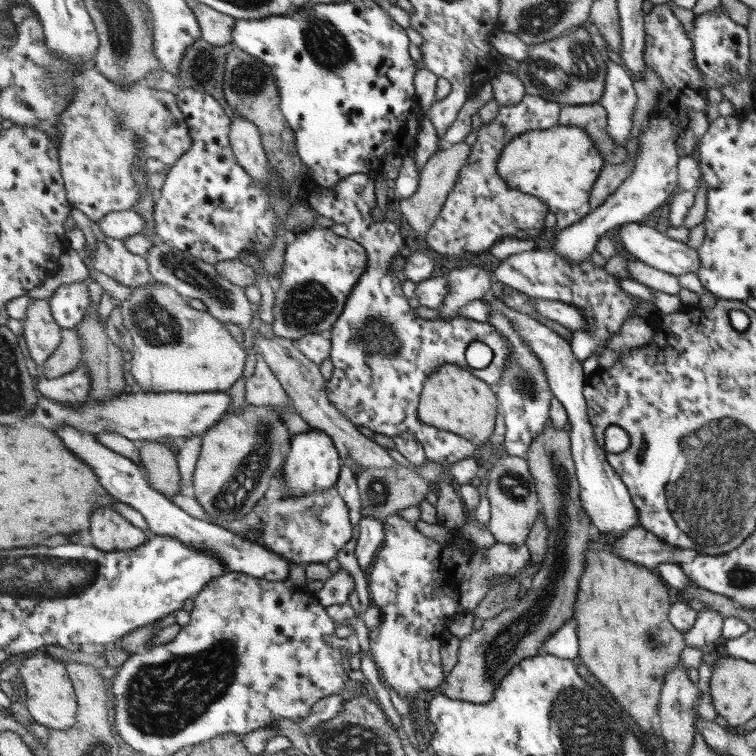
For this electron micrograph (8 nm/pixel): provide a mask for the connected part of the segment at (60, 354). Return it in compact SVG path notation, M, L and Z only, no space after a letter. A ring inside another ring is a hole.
M62 328L63 340L54 356L44 365L45 374L43 377L56 379L73 372L79 364L83 363L83 345L81 335L77 328Z

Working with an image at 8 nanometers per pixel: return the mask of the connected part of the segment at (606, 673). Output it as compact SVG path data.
M598 533L598 537L593 541L588 542L587 547L587 565L585 565L585 573L581 575L579 581L578 596L576 604L574 605L574 618L578 624L578 638L580 639L580 658L588 670L609 690L613 698L623 707L633 721L641 727L643 731L647 731L647 734L655 735L659 728L659 705L661 704L662 686L663 681L666 680L666 673L677 666L677 660L680 660L680 652L686 647L686 642L683 640L677 640L679 638L679 632L675 630L674 624L670 622L670 609L674 604L678 596L678 591L673 589L672 586L667 584L665 579L659 577L659 571L657 569L649 568L641 563L635 563L635 561L629 561L629 559L623 559L619 553L613 551L613 542L619 540L617 535L613 533Z

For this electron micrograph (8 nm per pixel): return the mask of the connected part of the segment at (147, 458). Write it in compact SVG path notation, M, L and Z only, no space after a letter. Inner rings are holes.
M156 440L137 443L141 470L149 479L149 485L165 496L181 495L183 474L179 470L179 452L175 452L169 444L161 444Z

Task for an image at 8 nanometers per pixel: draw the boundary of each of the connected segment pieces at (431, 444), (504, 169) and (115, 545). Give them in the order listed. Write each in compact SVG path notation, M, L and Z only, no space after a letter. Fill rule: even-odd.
M357 173L342 181L333 189L319 187L311 191L309 201L313 208L321 215L328 219L333 219L336 223L344 224L348 228L348 236L355 239L359 244L366 248L368 258L370 258L369 269L367 269L367 284L373 286L373 296L361 296L361 288L355 288L355 296L351 298L351 302L347 302L347 310L339 316L339 320L331 330L331 341L333 346L330 354L330 359L334 364L334 374L331 380L326 380L326 388L329 399L333 405L339 407L339 411L347 415L358 426L365 426L375 433L381 433L391 436L397 436L401 432L411 432L415 439L421 442L421 446L425 449L426 458L433 459L444 465L462 461L467 457L473 456L477 451L477 445L469 439L446 430L441 430L439 427L432 427L419 418L419 407L425 386L431 373L435 373L439 367L445 363L455 363L462 366L464 369L470 370L473 374L478 375L487 384L495 386L503 380L503 374L507 372L509 360L511 360L511 347L509 341L499 333L499 329L495 325L487 322L479 322L478 320L463 316L449 318L449 320L425 320L421 316L417 316L417 308L409 306L407 296L403 294L403 282L396 278L396 275L389 270L391 262L397 260L402 254L406 255L408 246L403 243L401 232L395 224L383 218L375 224L371 218L371 211L378 207L374 176ZM472 342L484 342L488 344L495 353L493 362L484 368L483 371L477 371L469 366L467 362L467 348Z
M558 125L548 130L531 131L506 146L499 162L502 178L512 188L541 198L558 218L555 227L546 227L544 234L535 240L536 249L552 251L557 234L592 211L590 197L605 166L606 159L592 136L586 128L577 126Z
M101 508L91 516L92 544L105 552L131 550L145 544L149 538L144 530L133 526L111 508Z

